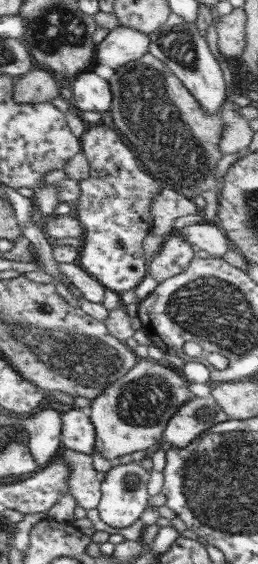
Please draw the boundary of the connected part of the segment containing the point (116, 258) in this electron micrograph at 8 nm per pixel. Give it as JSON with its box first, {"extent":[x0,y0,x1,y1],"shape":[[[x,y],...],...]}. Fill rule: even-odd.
{"extent":[73,124,165,294],"shape":[[[104,124],[86,125],[86,130],[81,135],[82,151],[89,160],[90,167],[95,171],[106,171],[108,175],[97,179],[81,180],[81,197],[73,202],[77,210],[77,218],[84,227],[84,245],[80,250],[80,266],[97,278],[106,289],[111,289],[119,294],[123,291],[131,291],[145,279],[147,275],[147,257],[143,249],[143,241],[147,239],[149,231],[154,227],[154,215],[152,212],[153,200],[165,188],[165,185],[157,181],[153,176],[147,175],[139,163],[137,163],[136,153],[131,147],[127,147],[121,141],[121,135],[117,129],[110,129]]]}

